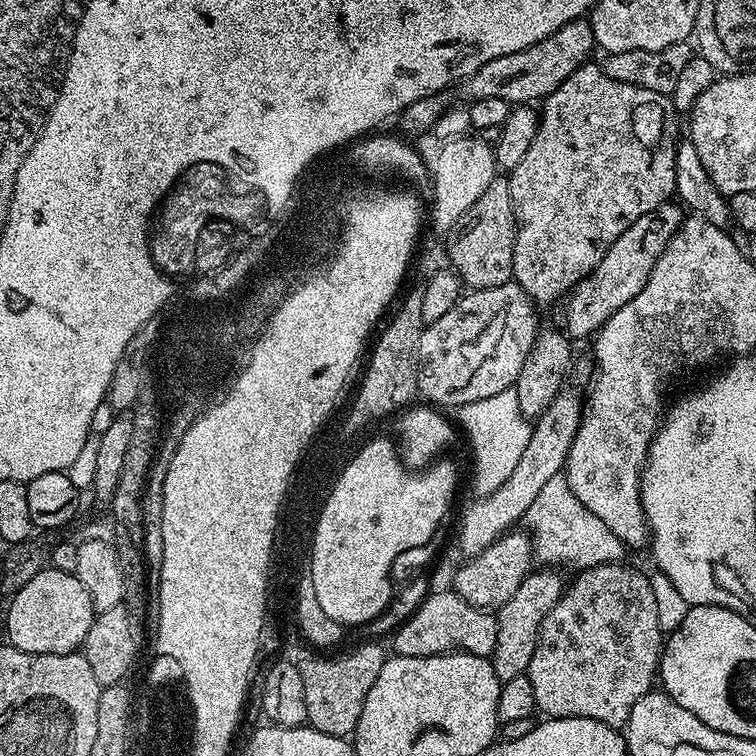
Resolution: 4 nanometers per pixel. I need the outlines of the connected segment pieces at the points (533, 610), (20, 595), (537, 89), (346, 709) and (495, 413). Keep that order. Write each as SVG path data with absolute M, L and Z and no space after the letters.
M548 566L541 567L539 570L529 572L528 577L518 586L518 590L514 590L510 602L506 602L495 613L498 642L494 642L490 659L494 666L494 674L498 674L501 682L527 673L530 658L534 658L534 646L540 637L542 622L546 614L554 610L554 602L558 602L558 598L564 593L566 580L556 573L559 571Z
M51 566L34 574L30 582L26 582L14 592L8 604L8 640L11 647L26 650L30 654L66 654L77 651L83 645L86 634L94 619L94 609L90 602L90 594L86 594L86 586L71 572L60 572Z
M581 18L566 22L554 34L542 38L542 42L534 42L534 46L526 46L526 50L506 54L502 58L494 58L494 62L486 62L486 66L478 66L474 74L455 85L454 92L461 96L461 101L471 102L478 98L502 98L509 106L517 104L531 105L532 100L543 101L574 70L593 59L592 52L597 51L596 39L592 33L592 25L587 19Z
M364 644L345 656L332 656L329 660L308 660L299 665L302 674L302 687L306 690L306 714L308 724L322 734L348 738L355 733L358 718L362 715L362 702L366 702L366 694L370 694L370 686L378 679L378 670L382 670L386 659L386 648L380 644Z
M509 390L502 394L494 394L494 398L482 398L482 402L470 402L459 409L460 424L472 443L472 464L476 469L472 472L472 484L480 496L489 496L510 474L514 474L514 466L518 466L518 458L522 458L522 450L526 450L526 442L530 442L532 424L529 417L522 414L518 408L518 398L515 391Z

